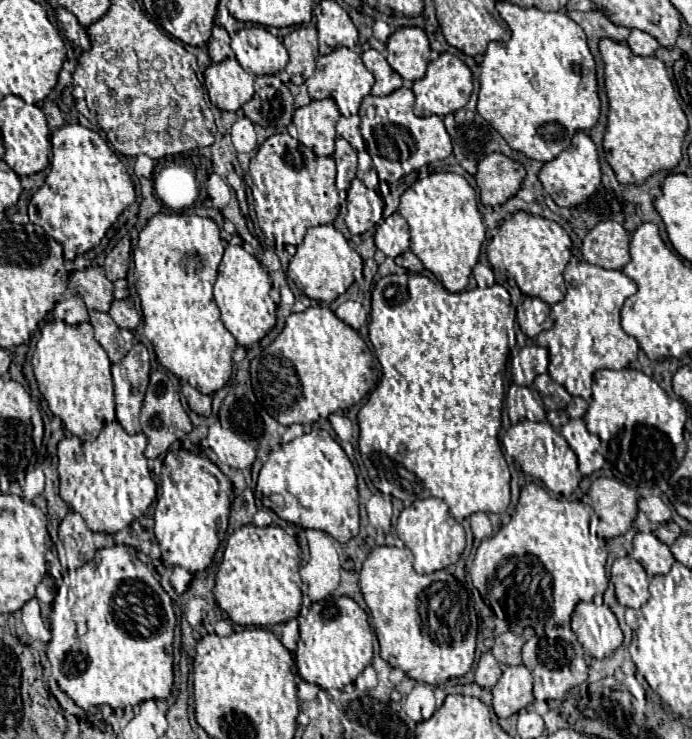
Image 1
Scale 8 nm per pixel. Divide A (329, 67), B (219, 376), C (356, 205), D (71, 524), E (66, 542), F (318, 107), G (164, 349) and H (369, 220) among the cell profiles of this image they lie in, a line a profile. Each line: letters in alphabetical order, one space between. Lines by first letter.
A
B G
C H
D E
F

